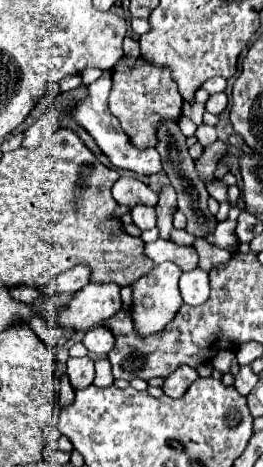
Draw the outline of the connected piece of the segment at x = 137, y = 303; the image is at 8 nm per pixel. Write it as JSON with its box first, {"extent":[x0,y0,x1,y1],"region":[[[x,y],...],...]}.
{"extent":[130,263,182,337],"region":[[[162,263],[162,265],[156,265],[150,273],[142,275],[138,281],[134,281],[134,285],[130,285],[132,287],[132,325],[140,337],[158,333],[178,313],[178,309],[182,305],[182,297],[178,291],[180,275],[182,275],[182,271],[176,265]]]}

